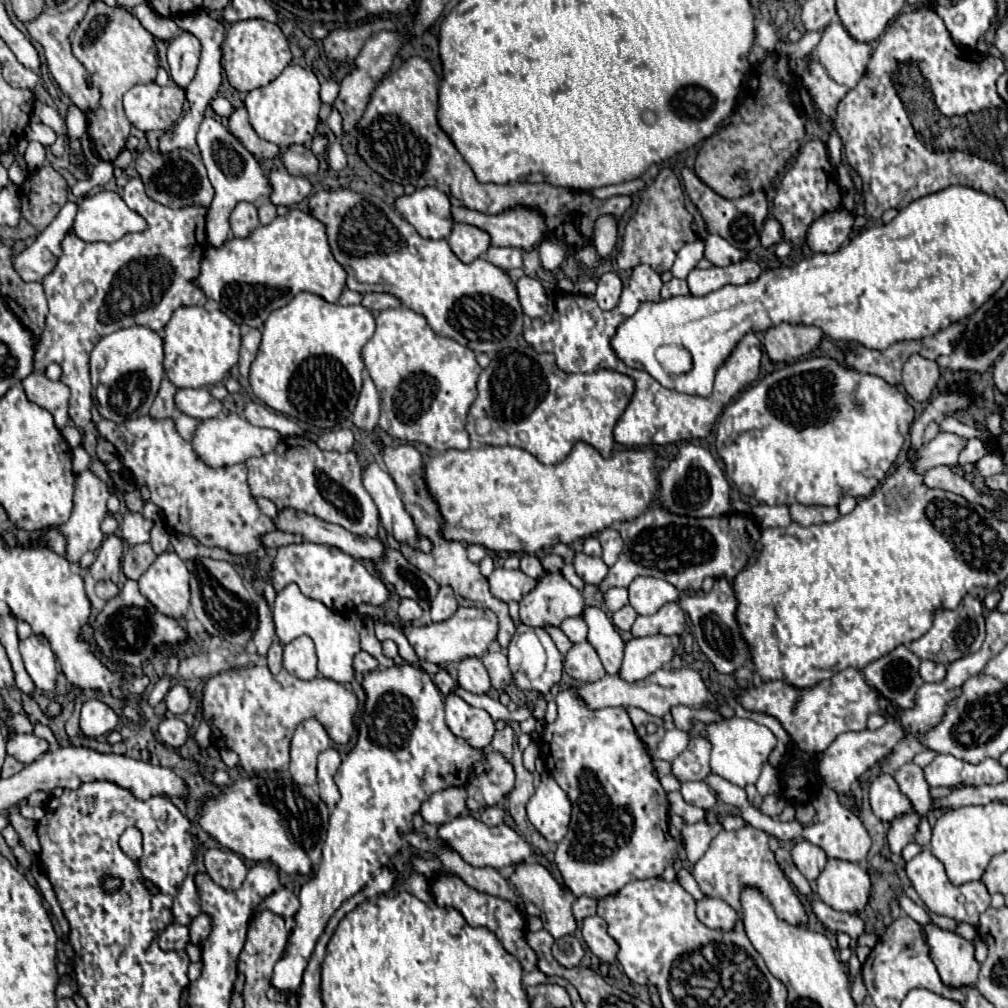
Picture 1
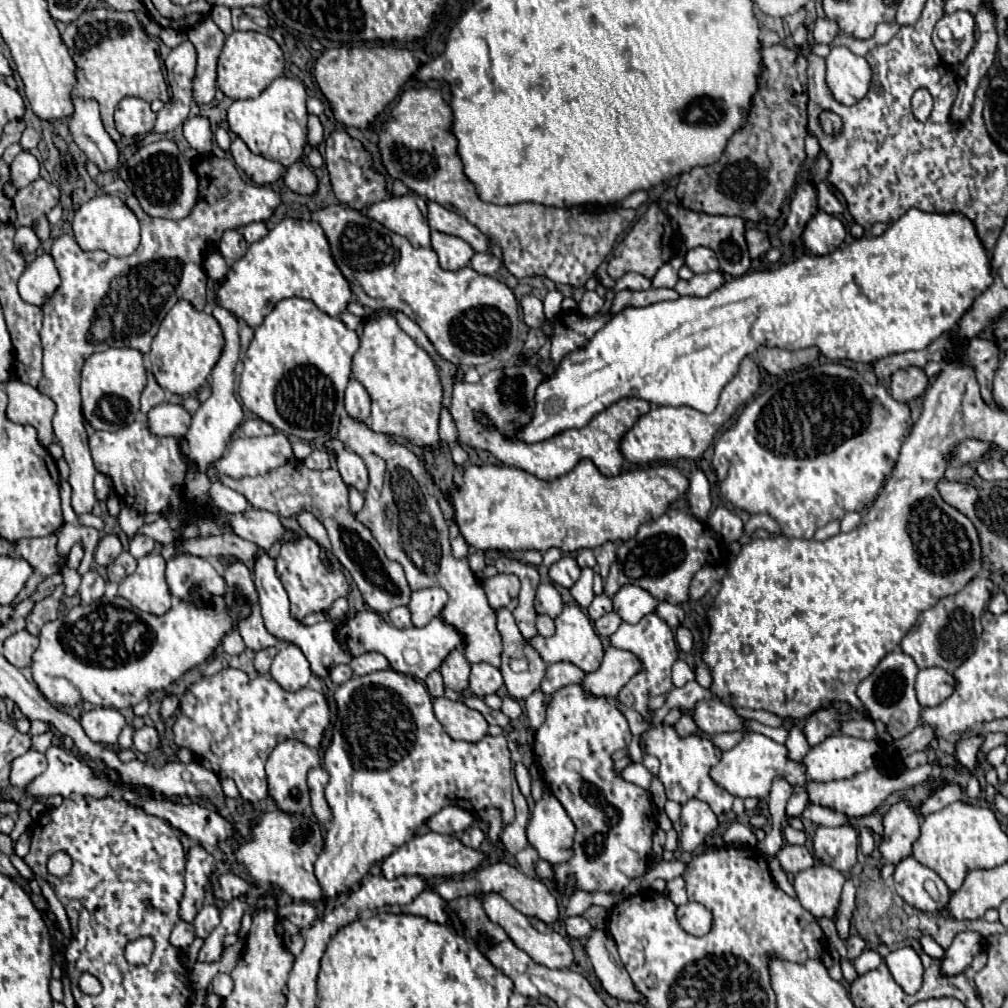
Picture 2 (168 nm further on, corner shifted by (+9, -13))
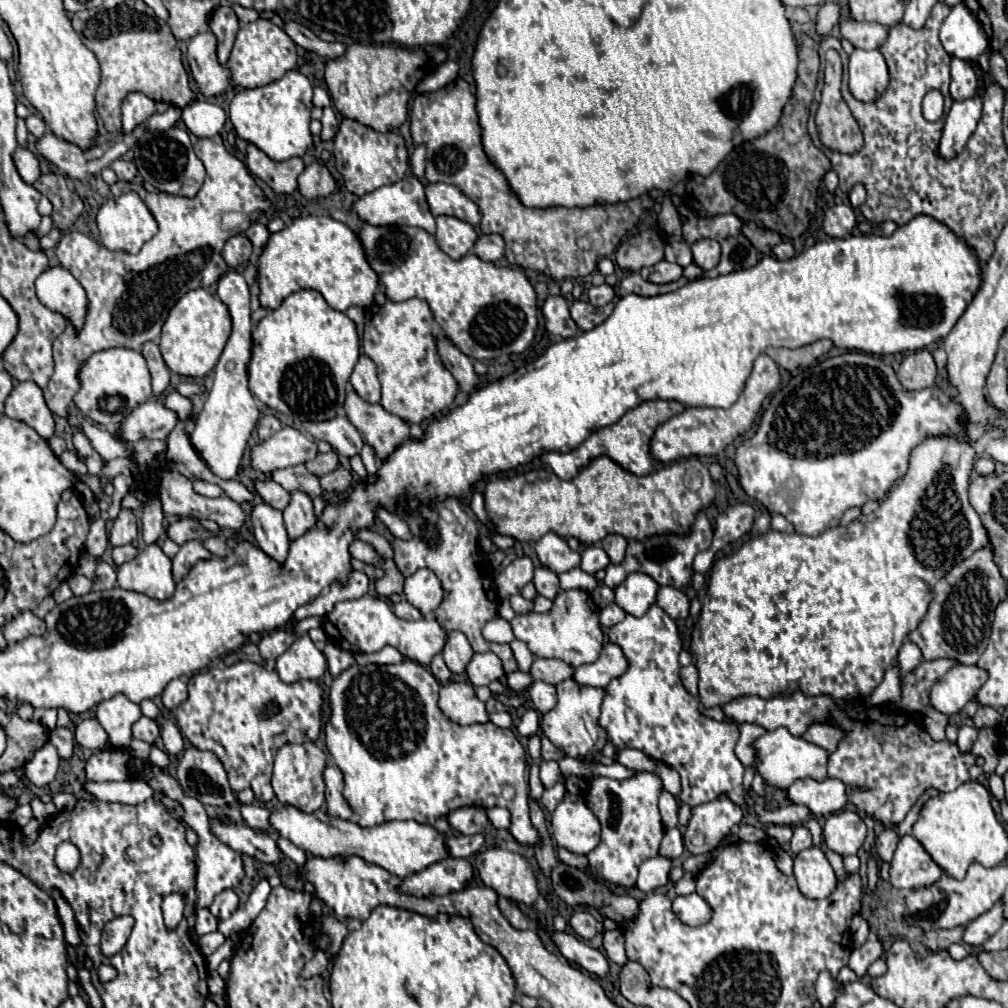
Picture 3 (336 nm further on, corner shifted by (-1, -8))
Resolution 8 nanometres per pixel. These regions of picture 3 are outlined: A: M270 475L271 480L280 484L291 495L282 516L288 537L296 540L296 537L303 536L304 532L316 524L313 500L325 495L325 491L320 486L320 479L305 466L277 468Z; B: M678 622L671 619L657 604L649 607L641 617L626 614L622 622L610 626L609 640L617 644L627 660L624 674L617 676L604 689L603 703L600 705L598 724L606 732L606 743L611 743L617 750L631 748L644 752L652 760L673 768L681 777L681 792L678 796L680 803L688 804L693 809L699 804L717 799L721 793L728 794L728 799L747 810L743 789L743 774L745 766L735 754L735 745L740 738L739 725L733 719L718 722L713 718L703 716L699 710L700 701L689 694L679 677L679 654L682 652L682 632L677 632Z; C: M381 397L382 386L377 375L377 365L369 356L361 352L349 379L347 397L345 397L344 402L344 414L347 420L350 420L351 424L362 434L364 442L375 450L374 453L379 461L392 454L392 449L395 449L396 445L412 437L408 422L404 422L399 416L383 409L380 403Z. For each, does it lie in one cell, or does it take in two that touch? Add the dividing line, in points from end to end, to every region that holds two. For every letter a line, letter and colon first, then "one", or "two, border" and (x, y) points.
A: two, border (290, 493), (295, 488), (300, 488), (313, 499)
B: one
C: two, border (349, 386), (367, 401), (379, 403)

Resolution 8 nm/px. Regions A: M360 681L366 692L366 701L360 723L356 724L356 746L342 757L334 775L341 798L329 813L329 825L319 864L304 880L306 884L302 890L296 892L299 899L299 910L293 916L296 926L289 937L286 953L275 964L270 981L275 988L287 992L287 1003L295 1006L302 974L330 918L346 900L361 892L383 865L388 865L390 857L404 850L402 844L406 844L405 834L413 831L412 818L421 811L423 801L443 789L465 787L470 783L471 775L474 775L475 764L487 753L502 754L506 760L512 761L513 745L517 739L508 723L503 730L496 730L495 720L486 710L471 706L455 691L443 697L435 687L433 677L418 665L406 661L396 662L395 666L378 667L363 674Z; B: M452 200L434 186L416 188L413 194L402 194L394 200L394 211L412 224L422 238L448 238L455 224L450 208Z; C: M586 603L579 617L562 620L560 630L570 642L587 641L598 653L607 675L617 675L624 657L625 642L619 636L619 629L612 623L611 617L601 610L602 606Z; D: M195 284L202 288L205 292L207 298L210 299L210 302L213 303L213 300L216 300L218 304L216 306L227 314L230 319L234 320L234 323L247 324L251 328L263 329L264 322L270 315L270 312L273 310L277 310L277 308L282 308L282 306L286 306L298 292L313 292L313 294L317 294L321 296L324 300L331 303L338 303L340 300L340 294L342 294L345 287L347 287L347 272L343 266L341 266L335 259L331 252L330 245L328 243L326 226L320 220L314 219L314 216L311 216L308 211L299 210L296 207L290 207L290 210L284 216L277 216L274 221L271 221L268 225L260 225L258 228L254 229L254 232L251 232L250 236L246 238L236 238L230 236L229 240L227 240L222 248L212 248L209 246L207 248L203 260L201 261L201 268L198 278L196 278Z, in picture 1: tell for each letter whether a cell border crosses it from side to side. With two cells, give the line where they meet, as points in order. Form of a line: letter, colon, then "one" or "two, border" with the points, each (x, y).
A: two, border (445, 697), (444, 721), (446, 725), (456, 735), (474, 747), (486, 745), (496, 730)
B: one
C: two, border (579, 616), (587, 628), (586, 640)
D: one

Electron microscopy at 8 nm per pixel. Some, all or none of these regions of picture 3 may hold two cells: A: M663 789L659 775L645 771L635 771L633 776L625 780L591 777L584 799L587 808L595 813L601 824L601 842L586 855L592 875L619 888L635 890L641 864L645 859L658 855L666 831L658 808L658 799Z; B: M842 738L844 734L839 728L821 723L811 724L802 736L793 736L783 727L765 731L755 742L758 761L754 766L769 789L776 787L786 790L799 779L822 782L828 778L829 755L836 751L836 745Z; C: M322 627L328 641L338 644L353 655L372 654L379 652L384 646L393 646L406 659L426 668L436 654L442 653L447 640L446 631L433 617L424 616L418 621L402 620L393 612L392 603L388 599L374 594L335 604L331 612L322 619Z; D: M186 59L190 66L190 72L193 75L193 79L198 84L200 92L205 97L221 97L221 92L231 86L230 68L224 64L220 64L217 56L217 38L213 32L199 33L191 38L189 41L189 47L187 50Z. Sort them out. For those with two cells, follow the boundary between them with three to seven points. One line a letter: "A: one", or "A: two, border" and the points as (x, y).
A: one
B: two, border (801, 736), (808, 741), (817, 743), (829, 753)
C: one
D: one

